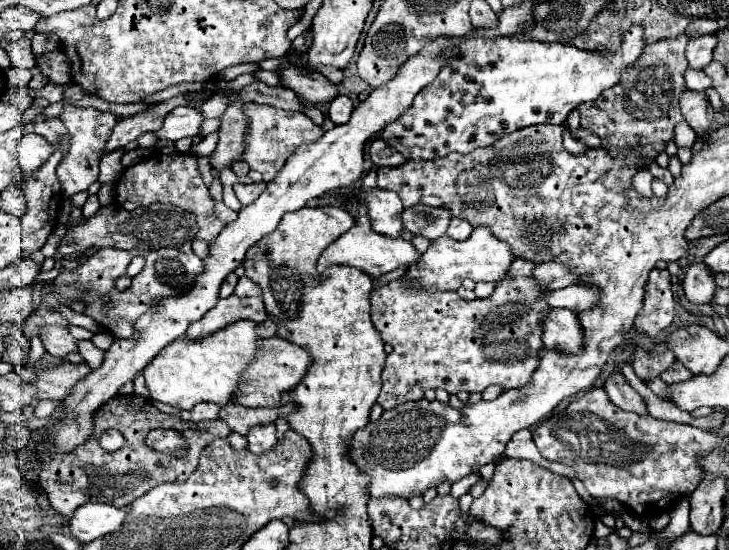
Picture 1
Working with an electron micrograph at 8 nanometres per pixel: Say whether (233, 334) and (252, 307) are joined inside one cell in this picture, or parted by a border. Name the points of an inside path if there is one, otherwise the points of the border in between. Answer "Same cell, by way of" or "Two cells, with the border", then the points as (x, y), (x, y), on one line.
Two cells, with the border (183, 338), (189, 340), (203, 339), (224, 327), (228, 327), (229, 324), (241, 320), (250, 320), (258, 325)

